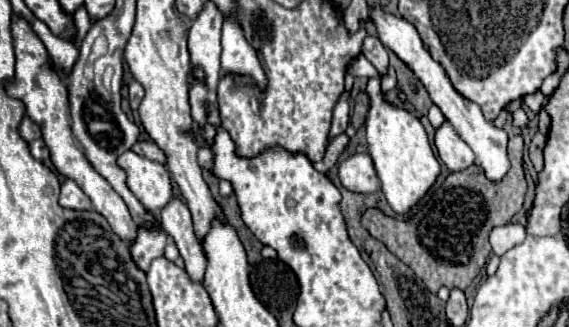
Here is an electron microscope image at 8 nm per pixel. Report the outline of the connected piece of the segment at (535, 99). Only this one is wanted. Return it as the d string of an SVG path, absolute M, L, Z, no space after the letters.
M538 90L534 94L525 96L523 98L523 104L526 105L535 114L539 114L544 99L545 96L542 94L540 90Z

